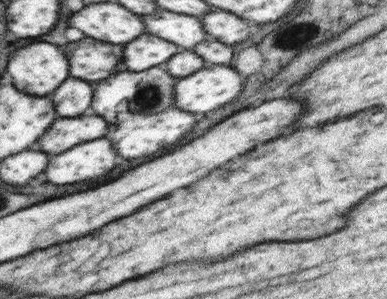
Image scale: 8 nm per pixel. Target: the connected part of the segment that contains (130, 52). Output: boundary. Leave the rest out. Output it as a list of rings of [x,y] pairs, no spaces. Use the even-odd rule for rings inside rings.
[[[148,33],[144,39],[136,39],[136,43],[124,47],[124,61],[118,71],[144,71],[162,66],[181,50],[179,45]]]

